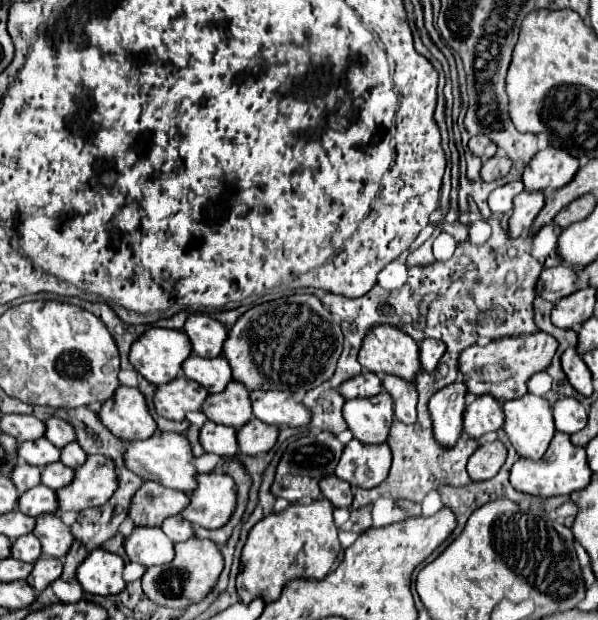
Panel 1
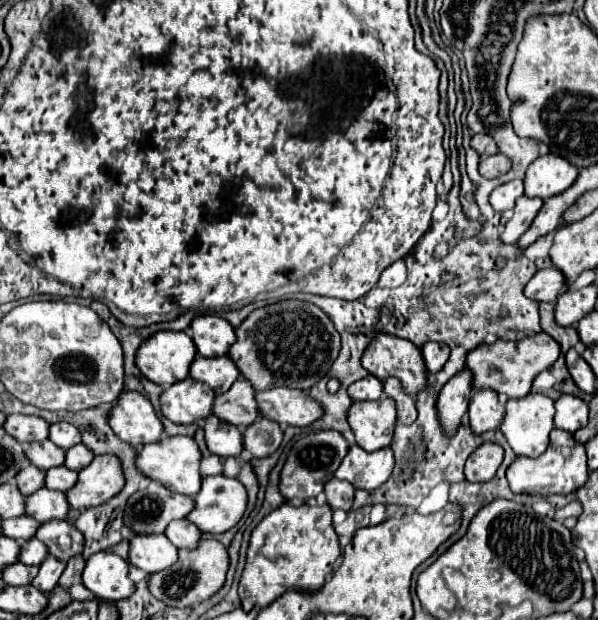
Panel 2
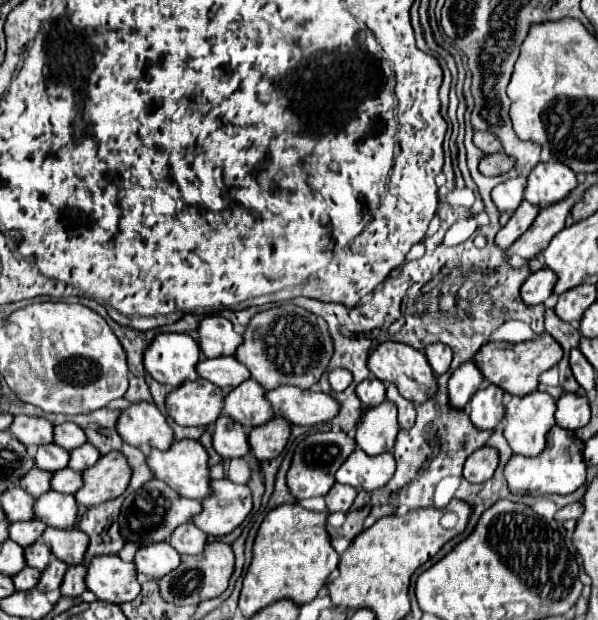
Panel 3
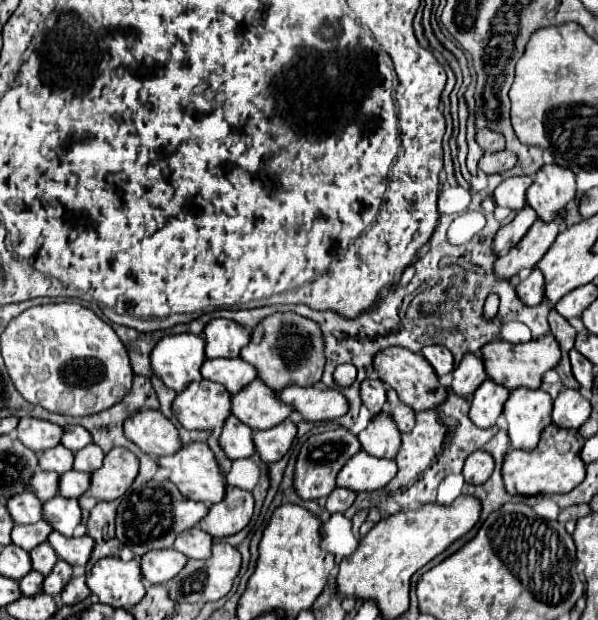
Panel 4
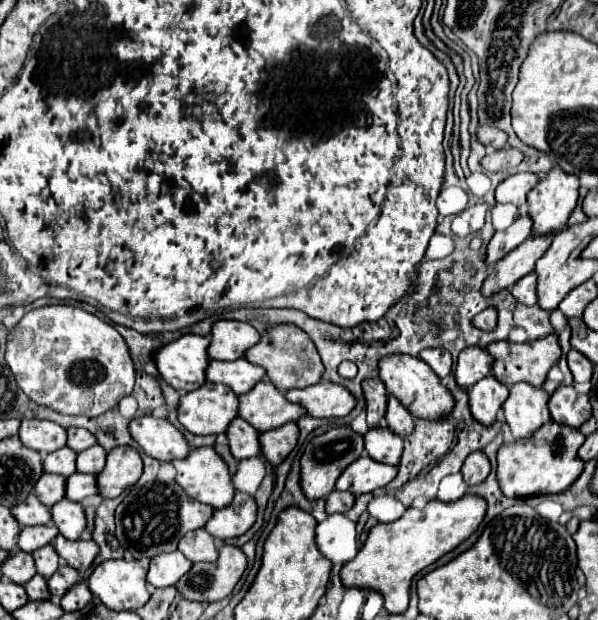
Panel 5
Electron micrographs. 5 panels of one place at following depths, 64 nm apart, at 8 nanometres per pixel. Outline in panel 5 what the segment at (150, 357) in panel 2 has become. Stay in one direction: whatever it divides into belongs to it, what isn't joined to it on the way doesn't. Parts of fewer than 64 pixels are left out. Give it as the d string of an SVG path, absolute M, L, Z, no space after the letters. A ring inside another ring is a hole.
M184 334L156 352L160 376L178 392L190 392L206 382L210 340L198 334Z

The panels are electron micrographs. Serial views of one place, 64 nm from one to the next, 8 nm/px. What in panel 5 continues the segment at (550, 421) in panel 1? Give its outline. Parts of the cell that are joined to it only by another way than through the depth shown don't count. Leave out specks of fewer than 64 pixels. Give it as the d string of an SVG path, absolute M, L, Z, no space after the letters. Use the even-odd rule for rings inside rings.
M520 382L510 388L510 396L502 404L502 412L514 438L528 438L544 422L550 422L548 398L550 394L546 390L530 386L528 382Z

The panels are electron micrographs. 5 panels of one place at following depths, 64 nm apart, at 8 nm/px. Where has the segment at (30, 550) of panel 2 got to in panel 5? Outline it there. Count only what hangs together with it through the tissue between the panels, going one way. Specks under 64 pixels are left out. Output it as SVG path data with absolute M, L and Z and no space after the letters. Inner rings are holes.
M42 546L32 556L34 556L34 562L36 562L38 574L42 574L44 578L50 578L60 566L60 558L58 558L58 554L52 546Z

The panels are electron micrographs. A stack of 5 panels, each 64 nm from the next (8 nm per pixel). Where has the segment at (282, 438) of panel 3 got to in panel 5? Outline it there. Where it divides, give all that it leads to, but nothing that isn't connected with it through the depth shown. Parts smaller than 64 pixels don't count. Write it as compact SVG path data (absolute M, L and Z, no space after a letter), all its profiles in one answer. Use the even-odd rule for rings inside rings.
M294 422L268 430L262 434L260 442L262 442L262 454L266 456L266 460L272 466L278 466L296 446L298 442L298 426Z

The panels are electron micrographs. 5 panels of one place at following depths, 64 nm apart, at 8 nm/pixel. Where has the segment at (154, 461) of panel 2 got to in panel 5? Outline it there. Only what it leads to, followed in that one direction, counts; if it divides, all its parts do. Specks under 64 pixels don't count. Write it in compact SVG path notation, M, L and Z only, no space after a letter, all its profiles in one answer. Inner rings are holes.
M214 448L192 450L186 460L174 460L172 464L174 464L176 472L178 472L176 482L184 488L184 492L188 496L192 496L194 500L198 500L202 504L208 504L208 506L212 506L216 510L230 506L230 502L232 502L232 498L236 494L236 488L232 486L232 478L230 478L226 462L214 452Z

